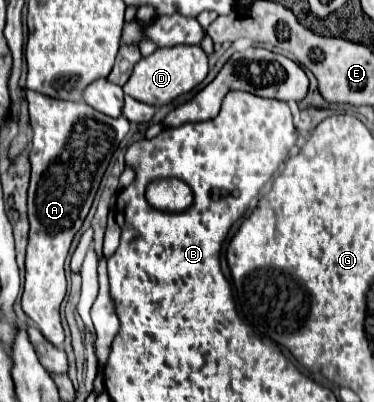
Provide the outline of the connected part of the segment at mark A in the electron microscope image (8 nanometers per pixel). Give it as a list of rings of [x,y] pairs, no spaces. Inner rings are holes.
[[[26,91],[26,97],[34,139],[30,151],[32,179],[28,189],[30,241],[26,249],[22,309],[50,343],[62,347],[64,329],[58,309],[66,295],[64,261],[74,235],[88,215],[112,153],[128,133],[128,119],[108,117],[84,101],[58,101],[48,95],[38,95],[36,91]]]

